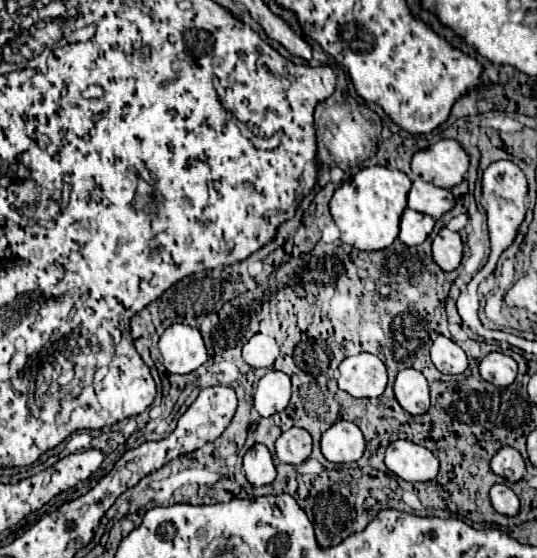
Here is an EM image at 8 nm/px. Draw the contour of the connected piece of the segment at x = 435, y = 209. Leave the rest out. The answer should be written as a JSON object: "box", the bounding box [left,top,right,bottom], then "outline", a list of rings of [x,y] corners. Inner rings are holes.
{"box":[408,177,454,219],"outline":[[[420,177],[412,179],[412,187],[408,191],[408,209],[426,213],[432,219],[440,219],[452,207],[454,207],[454,197],[448,189],[440,189]]]}

